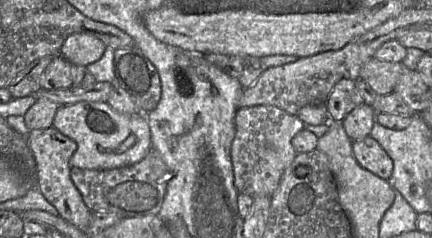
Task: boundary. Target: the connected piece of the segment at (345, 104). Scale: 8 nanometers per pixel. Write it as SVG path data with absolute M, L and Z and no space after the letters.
M341 79L330 93L325 106L330 121L342 121L355 107L363 104L363 98L354 80Z

